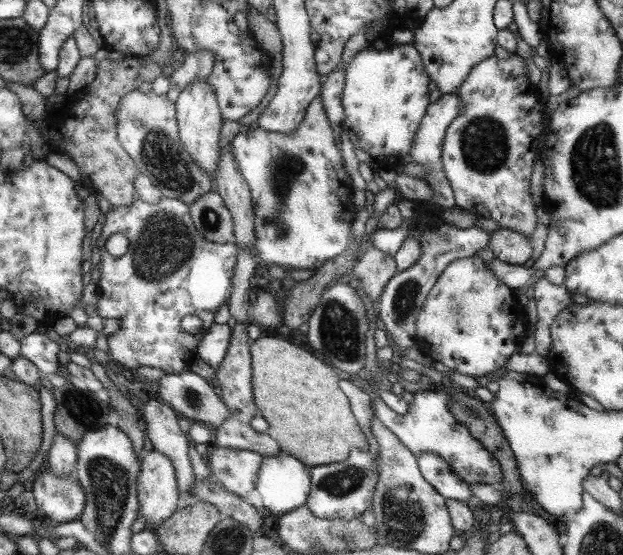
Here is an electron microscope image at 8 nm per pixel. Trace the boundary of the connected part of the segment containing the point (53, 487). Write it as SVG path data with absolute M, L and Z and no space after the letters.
M48 468L35 477L31 492L39 510L54 522L67 523L79 518L86 499L75 475L59 477Z

